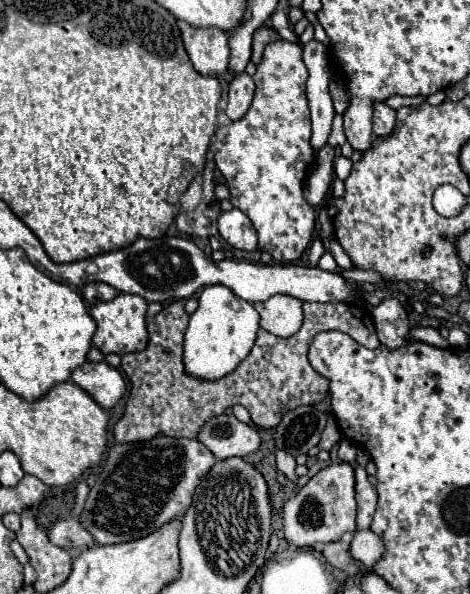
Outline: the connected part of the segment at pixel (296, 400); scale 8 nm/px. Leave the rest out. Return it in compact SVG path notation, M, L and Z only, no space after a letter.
M172 302L148 320L148 346L142 352L130 352L122 356L122 370L126 372L132 388L124 416L114 426L114 438L118 442L144 442L158 434L172 438L196 438L200 428L210 418L224 414L224 410L234 404L242 404L250 412L256 426L276 428L288 408L294 410L302 404L318 404L330 390L330 382L316 370L310 370L308 362L308 346L318 332L338 330L366 348L380 346L374 320L360 306L346 302L304 302L304 324L294 336L280 338L266 330L258 330L258 338L248 358L240 362L232 374L214 382L206 382L188 376L184 370L182 340L186 326L188 314L184 310L184 302Z

